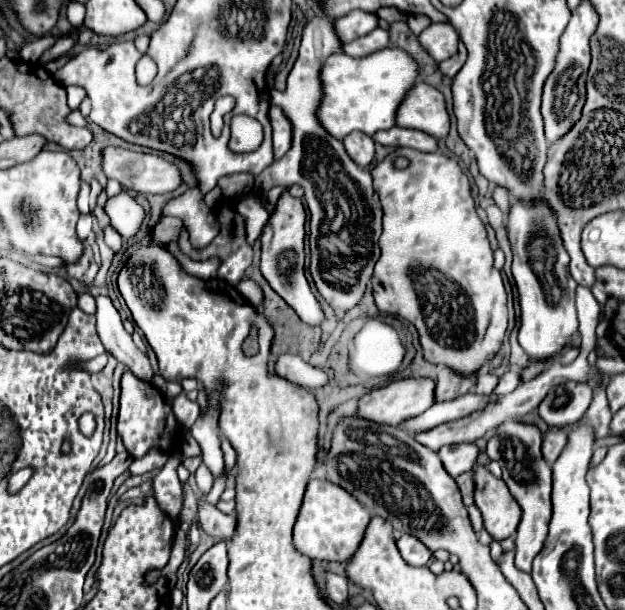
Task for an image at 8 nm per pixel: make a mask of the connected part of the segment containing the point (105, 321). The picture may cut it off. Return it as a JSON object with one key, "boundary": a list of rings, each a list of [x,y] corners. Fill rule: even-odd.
{"boundary":[[[98,296],[96,298],[96,304],[98,304],[98,310],[96,310],[98,336],[100,336],[102,344],[106,346],[106,350],[118,362],[126,364],[136,378],[150,382],[152,376],[154,376],[154,372],[150,368],[148,356],[134,346],[132,336],[124,330],[122,320],[120,320],[120,314],[114,308],[112,300],[106,298],[106,296]]]}

